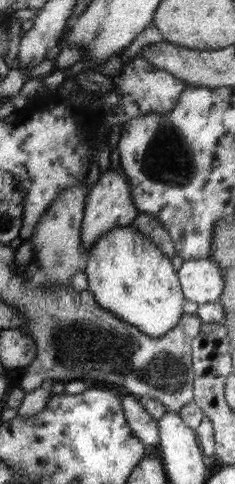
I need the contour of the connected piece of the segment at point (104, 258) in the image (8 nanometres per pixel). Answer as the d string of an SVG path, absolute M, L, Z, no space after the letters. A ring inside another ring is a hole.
M115 226L115 229L111 229L110 233L103 234L103 237L99 238L99 241L95 242L94 247L89 249L87 253L87 265L85 266L85 273L88 279L88 290L94 294L94 299L97 303L101 304L101 307L105 308L106 311L113 312L115 316L121 320L131 323L139 331L145 332L146 335L154 336L156 339L161 339L165 335L169 334L170 331L174 330L175 326L183 319L183 294L179 287L179 281L177 281L177 271L173 269L171 265L171 257L162 251L162 248L155 242L151 237L143 235L143 232L137 230L137 228L131 226Z

